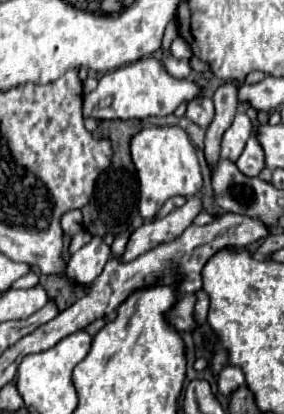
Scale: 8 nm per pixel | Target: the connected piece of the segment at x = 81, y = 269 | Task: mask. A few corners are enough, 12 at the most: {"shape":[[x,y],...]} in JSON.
{"shape":[[93,236],[67,264],[77,290],[103,272],[111,248]]}

